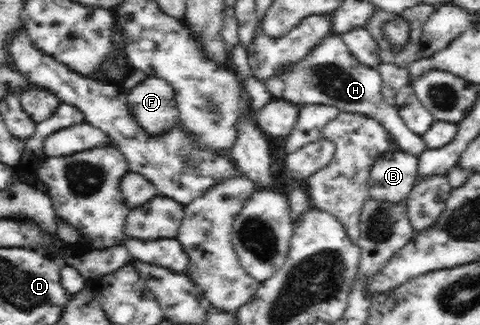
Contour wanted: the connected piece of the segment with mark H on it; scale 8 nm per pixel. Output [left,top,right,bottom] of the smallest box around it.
[263,33,427,156]

